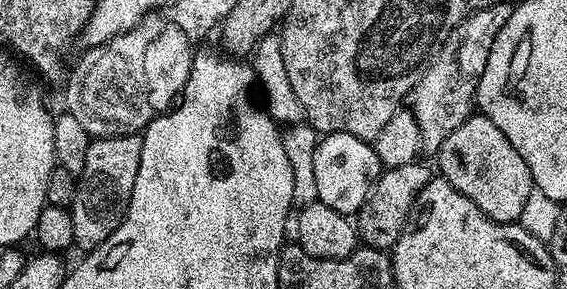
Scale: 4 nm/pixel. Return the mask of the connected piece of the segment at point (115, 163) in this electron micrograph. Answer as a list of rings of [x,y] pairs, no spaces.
[[[139,134],[100,136],[92,139],[89,150],[85,150],[85,166],[82,172],[78,173],[77,194],[73,194],[73,202],[69,209],[73,218],[73,245],[76,249],[80,248],[80,253],[86,254],[97,246],[101,246],[101,242],[105,242],[105,238],[109,238],[109,234],[113,234],[113,230],[121,226],[127,213],[129,198],[133,194],[133,182],[137,182],[137,170],[141,166],[142,145],[143,138]]]

